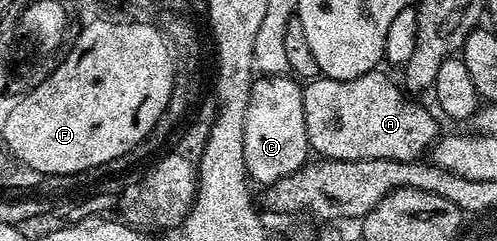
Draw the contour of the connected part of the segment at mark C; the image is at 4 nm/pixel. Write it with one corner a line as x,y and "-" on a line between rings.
284,74
255,77
250,85
248,112
244,116
244,164
251,183
259,187
271,186
276,180
284,180
292,172
306,165
311,157
308,128
304,128
304,100
302,86
293,77

